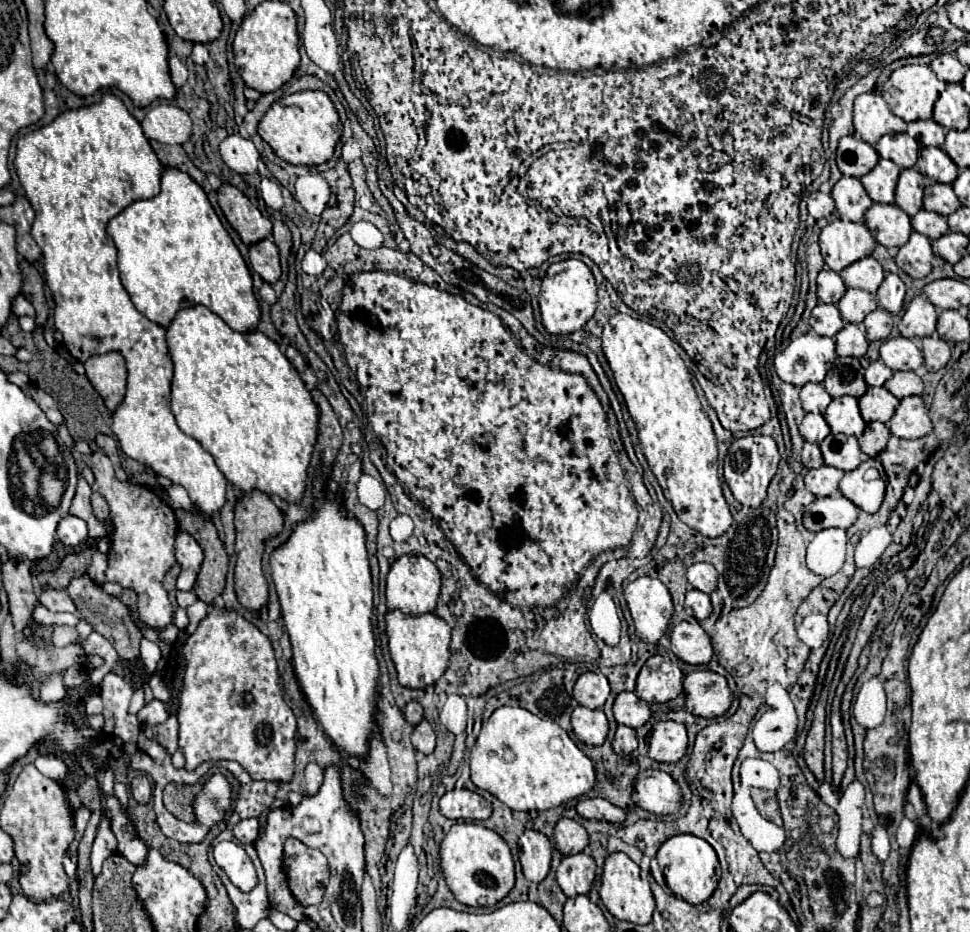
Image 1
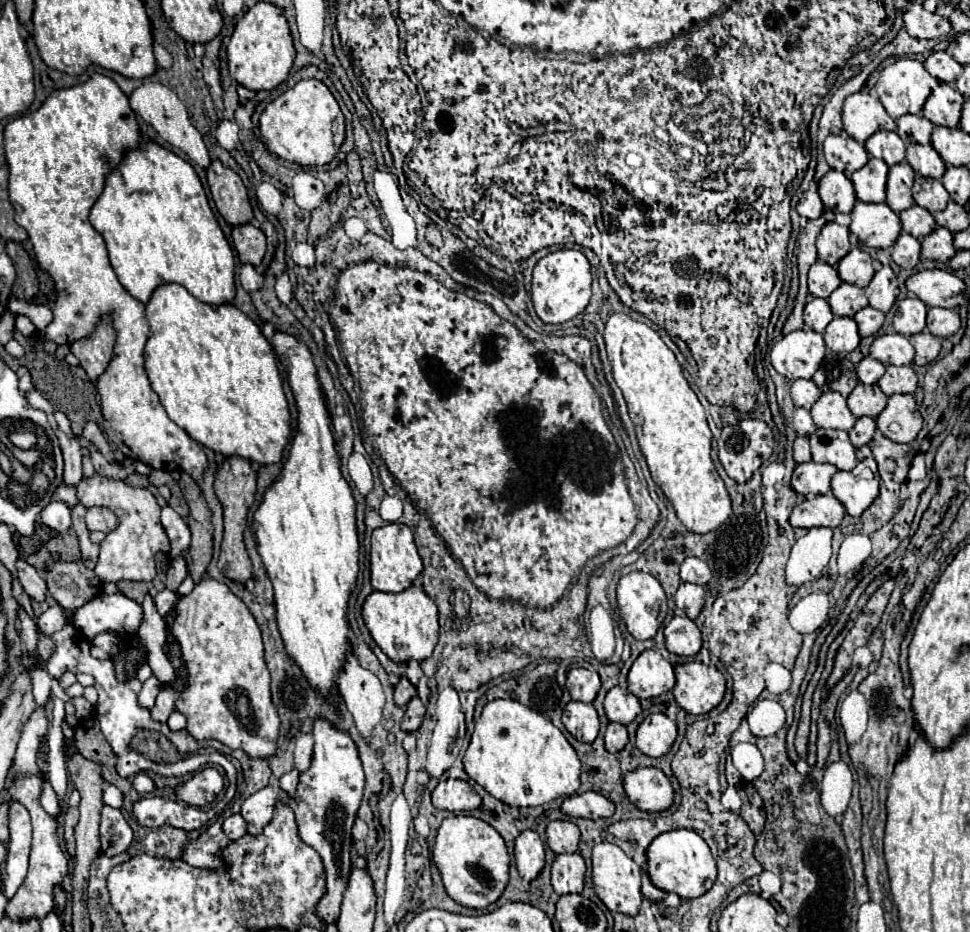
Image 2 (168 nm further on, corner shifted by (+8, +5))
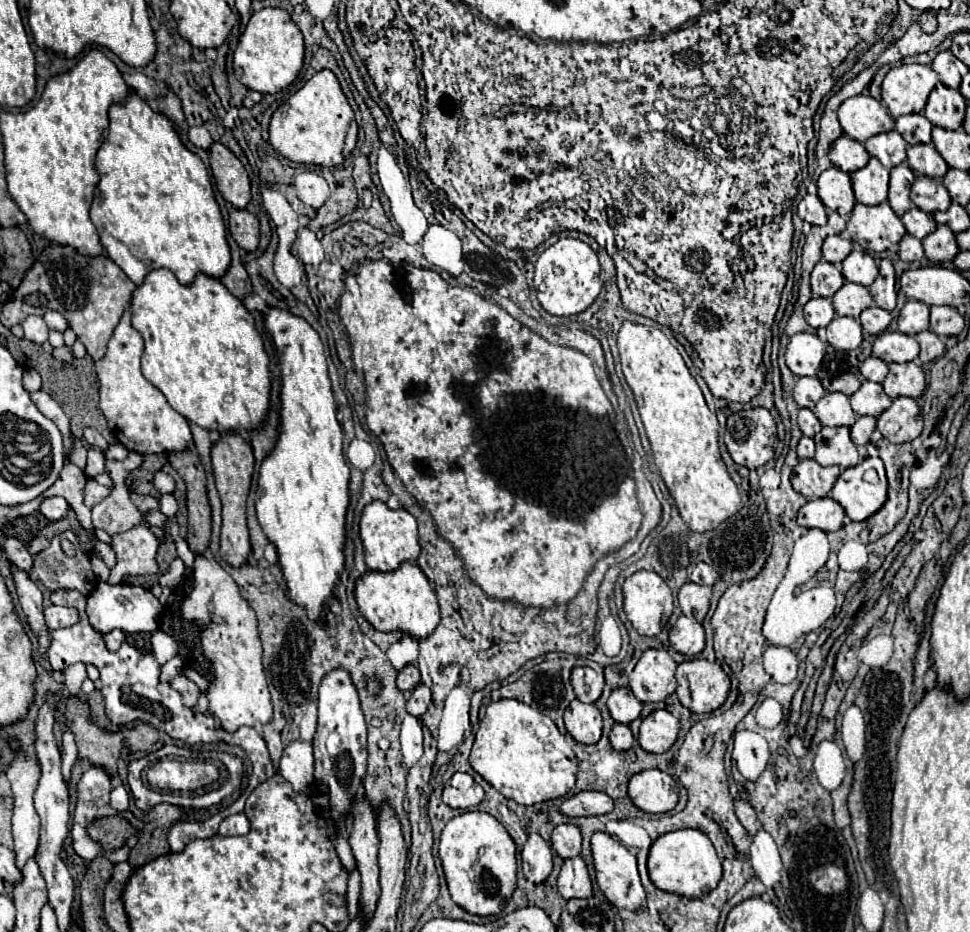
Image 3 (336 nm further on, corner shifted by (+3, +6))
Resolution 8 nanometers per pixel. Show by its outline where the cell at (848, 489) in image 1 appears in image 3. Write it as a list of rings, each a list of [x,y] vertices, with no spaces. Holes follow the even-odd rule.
[[[866,458],[862,464],[846,468],[838,476],[834,488],[830,490],[830,498],[846,510],[850,520],[860,522],[882,508],[886,502],[886,490],[888,484],[880,458]]]

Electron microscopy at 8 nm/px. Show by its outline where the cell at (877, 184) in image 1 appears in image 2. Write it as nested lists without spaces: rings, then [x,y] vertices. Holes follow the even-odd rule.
[[[871,157],[865,167],[851,175],[855,195],[863,203],[881,203],[885,201],[885,183],[887,183],[887,163]]]

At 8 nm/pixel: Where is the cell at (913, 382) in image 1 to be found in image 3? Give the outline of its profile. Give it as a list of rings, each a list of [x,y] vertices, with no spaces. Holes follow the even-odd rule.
[[[904,362],[904,364],[890,364],[890,372],[882,382],[884,392],[890,398],[900,398],[900,396],[910,396],[918,398],[924,388],[924,372],[920,366],[914,362]]]

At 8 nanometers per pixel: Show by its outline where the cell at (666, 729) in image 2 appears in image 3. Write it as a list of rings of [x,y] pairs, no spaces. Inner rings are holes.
[[[656,710],[648,718],[642,720],[640,724],[640,734],[638,734],[638,744],[646,752],[666,752],[672,748],[680,732],[680,722],[674,718],[668,710]]]

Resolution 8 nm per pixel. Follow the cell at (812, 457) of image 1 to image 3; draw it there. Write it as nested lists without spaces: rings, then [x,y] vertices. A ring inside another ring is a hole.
[[[802,436],[802,440],[798,442],[798,458],[806,460],[806,458],[814,458],[814,440],[808,436]]]

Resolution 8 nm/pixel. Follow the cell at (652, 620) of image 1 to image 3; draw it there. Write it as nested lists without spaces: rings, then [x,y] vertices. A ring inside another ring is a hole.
[[[648,570],[634,572],[624,586],[624,612],[638,634],[658,636],[672,614],[672,592],[668,584]]]

